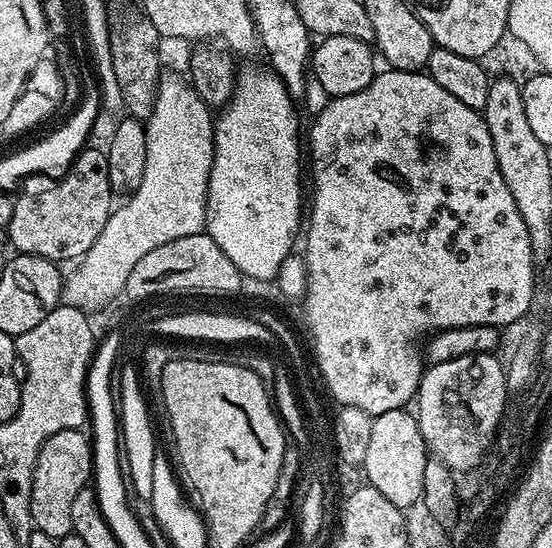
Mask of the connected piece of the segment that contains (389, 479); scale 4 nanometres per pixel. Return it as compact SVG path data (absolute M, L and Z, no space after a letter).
M400 407L391 409L391 413L379 413L373 416L364 478L368 486L379 489L379 493L383 493L383 497L387 497L391 505L409 509L413 502L421 499L423 471L429 458L423 433L412 410Z

